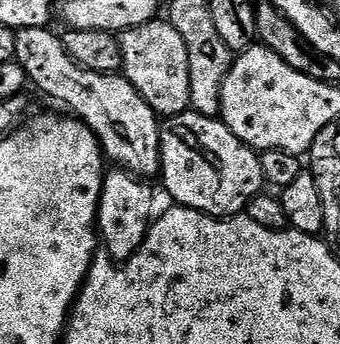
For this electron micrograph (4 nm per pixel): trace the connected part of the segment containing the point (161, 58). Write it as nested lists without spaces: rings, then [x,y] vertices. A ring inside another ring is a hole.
[[[166,19],[150,20],[145,26],[134,28],[119,36],[123,47],[122,75],[153,106],[161,118],[179,116],[191,108],[191,75],[189,74],[189,50],[185,38]]]

